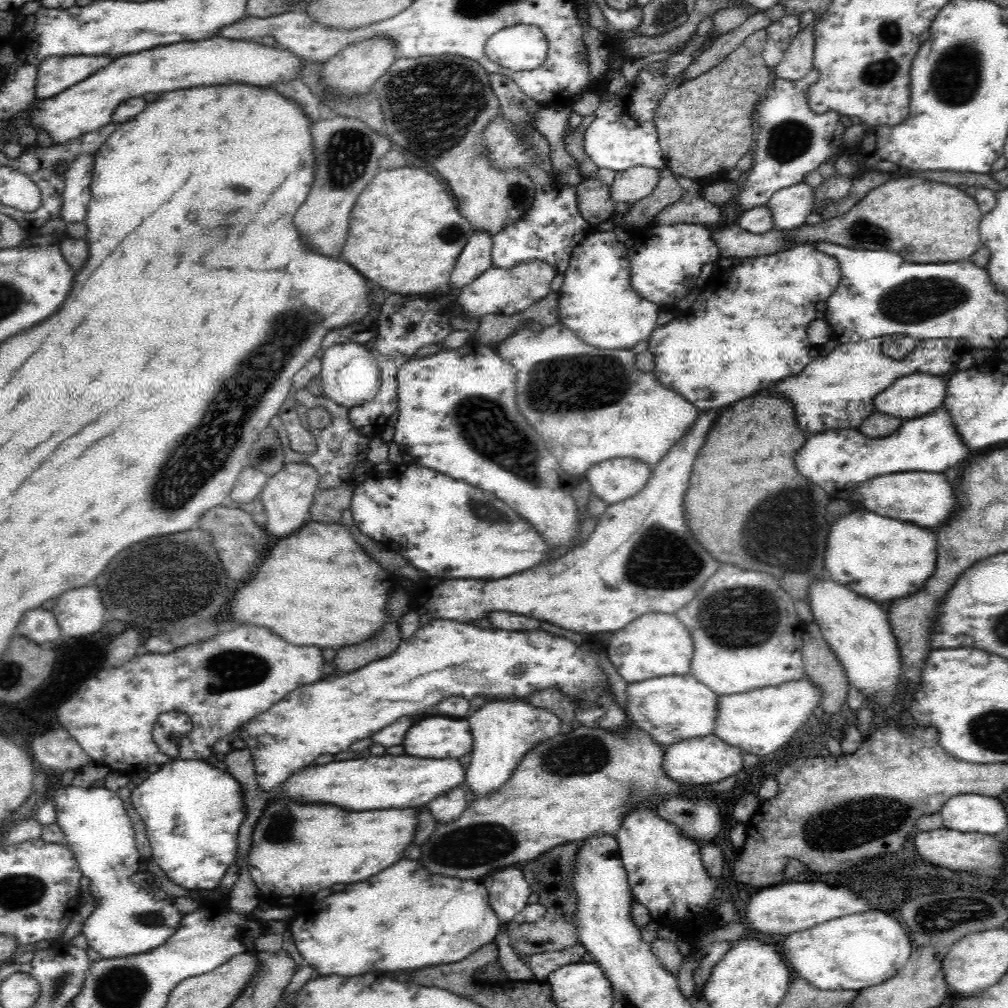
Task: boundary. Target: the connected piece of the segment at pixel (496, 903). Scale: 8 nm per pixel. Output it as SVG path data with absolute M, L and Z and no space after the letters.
M518 868L492 872L482 878L482 884L488 890L490 908L502 924L510 924L528 906L528 898L534 892Z

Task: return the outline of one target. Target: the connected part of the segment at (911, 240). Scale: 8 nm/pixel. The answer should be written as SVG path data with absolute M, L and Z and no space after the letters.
M892 180L870 190L850 212L826 222L810 220L796 230L788 230L786 238L794 240L796 246L806 246L806 242L830 242L854 250L902 250L904 260L916 264L968 262L982 246L978 234L984 214L978 210L980 206L976 206L974 200L976 198L964 194L964 188L932 180Z

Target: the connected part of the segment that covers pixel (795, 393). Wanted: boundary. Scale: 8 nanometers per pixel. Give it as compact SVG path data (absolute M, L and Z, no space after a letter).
M882 338L842 344L830 354L814 358L804 368L804 372L772 384L768 388L768 394L780 394L786 396L788 402L794 402L796 420L800 428L808 430L808 434L822 434L830 428L860 428L860 424L876 412L874 398L896 380L912 374L932 374L948 378L956 370L958 360L964 354L966 348L962 340L922 340L902 360L894 360L882 354Z

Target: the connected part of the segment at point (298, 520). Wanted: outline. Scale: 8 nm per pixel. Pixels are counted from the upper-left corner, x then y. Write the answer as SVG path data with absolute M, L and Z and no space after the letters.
M284 464L284 468L266 482L258 500L264 530L270 536L276 536L276 540L300 532L306 526L306 518L310 518L310 506L314 502L314 496L318 494L318 482L318 470L312 464Z

